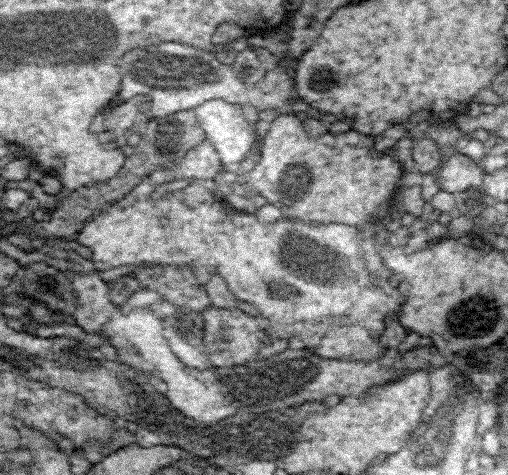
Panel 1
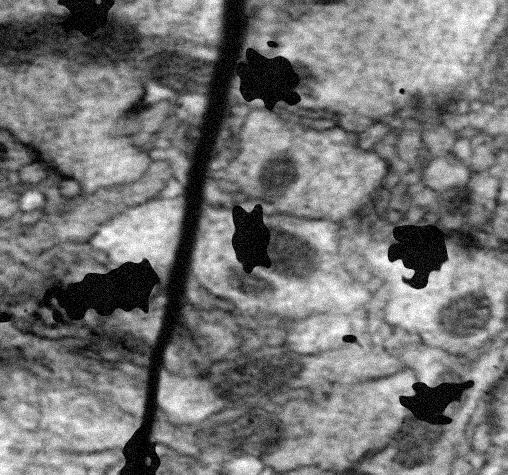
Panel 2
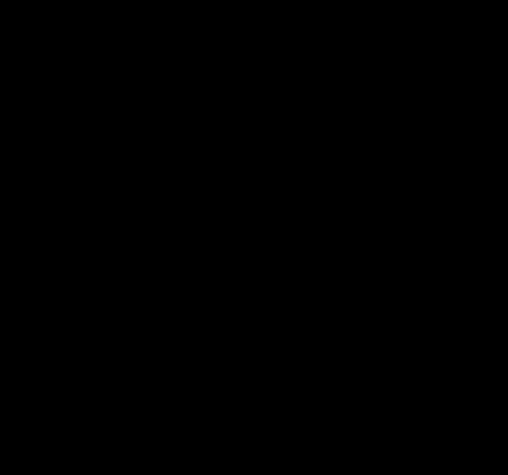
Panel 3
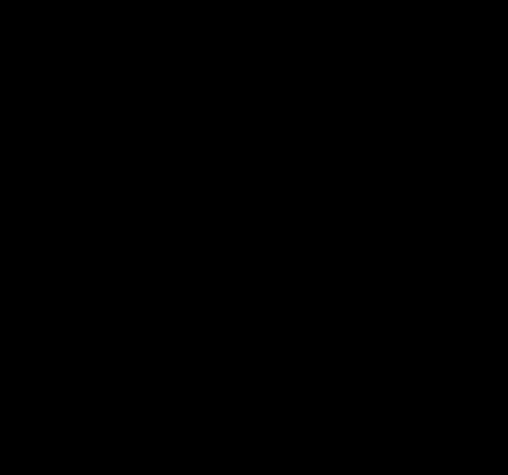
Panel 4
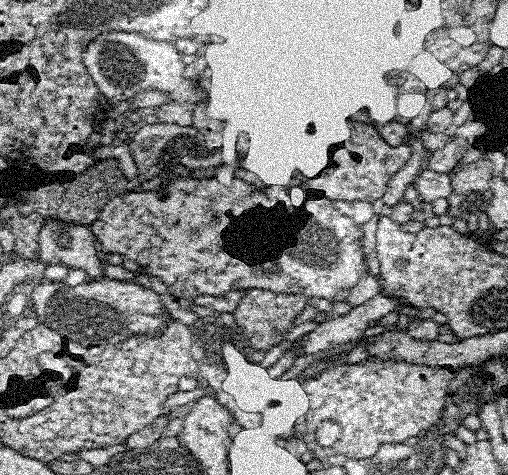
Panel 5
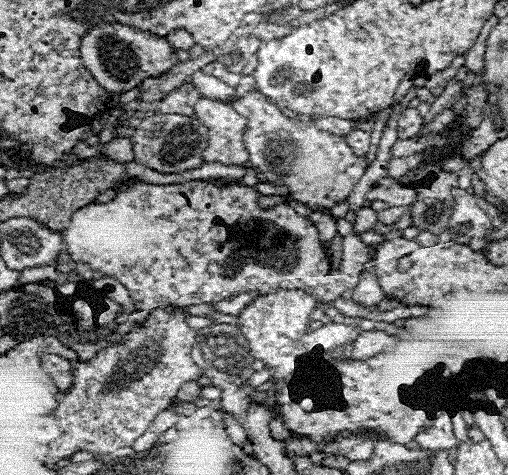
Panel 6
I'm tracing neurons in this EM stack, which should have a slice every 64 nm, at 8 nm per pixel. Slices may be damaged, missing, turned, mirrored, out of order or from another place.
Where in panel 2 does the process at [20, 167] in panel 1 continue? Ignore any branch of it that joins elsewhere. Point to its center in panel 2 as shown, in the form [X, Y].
[32, 174]

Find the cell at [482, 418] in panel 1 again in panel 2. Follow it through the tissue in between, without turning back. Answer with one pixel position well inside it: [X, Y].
[483, 405]

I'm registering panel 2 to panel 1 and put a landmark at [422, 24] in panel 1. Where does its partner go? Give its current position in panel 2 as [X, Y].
[407, 21]

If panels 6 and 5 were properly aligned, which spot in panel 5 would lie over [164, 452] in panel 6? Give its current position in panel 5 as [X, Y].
[163, 447]

